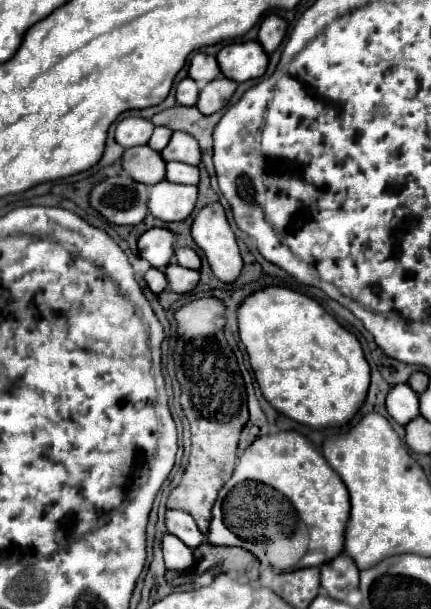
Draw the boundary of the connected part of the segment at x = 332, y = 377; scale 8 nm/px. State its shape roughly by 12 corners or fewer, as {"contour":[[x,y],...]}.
{"contour":[[288,287],[242,299],[260,391],[302,425],[346,425],[370,367],[356,335]]}

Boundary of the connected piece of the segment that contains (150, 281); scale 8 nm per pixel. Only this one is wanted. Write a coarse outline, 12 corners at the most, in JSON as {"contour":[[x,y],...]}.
{"contour":[[148,269],[144,281],[152,293],[166,289],[160,269]]}

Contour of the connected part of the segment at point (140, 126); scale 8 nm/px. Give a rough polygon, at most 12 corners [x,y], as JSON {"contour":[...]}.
{"contour":[[126,117],[116,125],[124,149],[146,145],[152,121]]}

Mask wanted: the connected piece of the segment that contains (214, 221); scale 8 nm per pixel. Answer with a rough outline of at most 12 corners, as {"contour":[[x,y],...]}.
{"contour":[[220,203],[198,211],[192,239],[220,281],[242,257]]}

